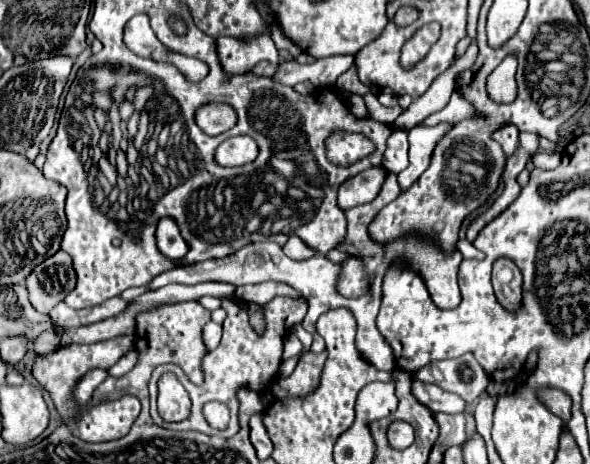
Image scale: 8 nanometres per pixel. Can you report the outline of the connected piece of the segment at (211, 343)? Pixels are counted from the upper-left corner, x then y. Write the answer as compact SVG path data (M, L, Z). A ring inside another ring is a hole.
M209 321L203 328L202 338L208 351L217 348L222 338L222 326Z

